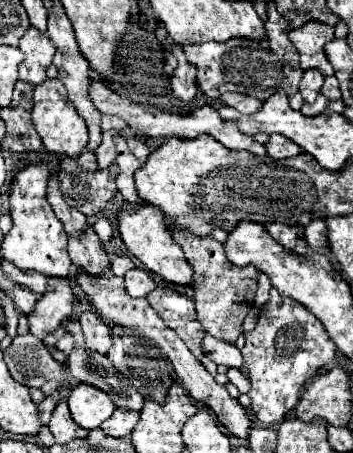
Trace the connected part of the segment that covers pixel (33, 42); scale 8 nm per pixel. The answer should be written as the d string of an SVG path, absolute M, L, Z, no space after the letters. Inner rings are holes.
M29 27L21 37L19 49L25 53L25 59L19 67L19 77L33 85L43 83L47 79L45 69L51 65L55 55L55 47L49 35L37 31L35 27Z

